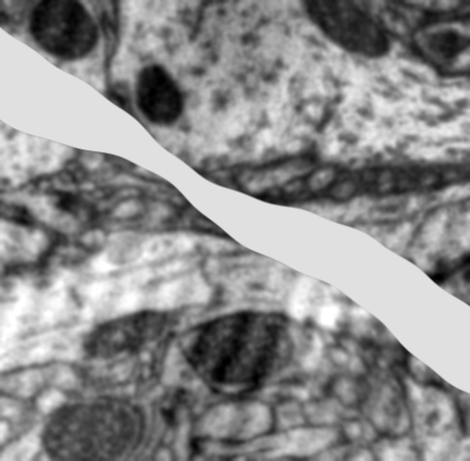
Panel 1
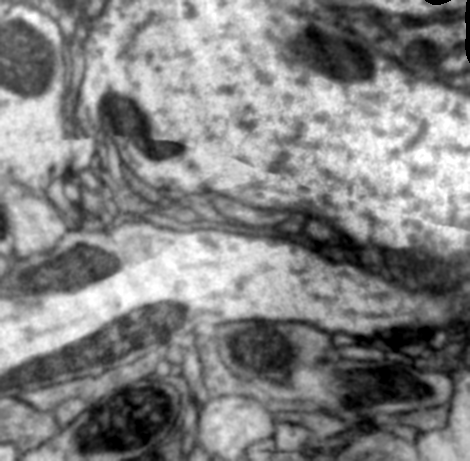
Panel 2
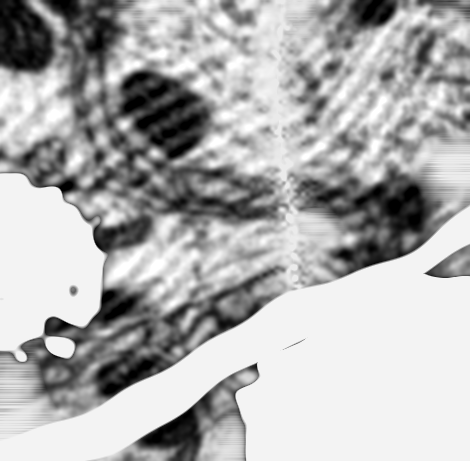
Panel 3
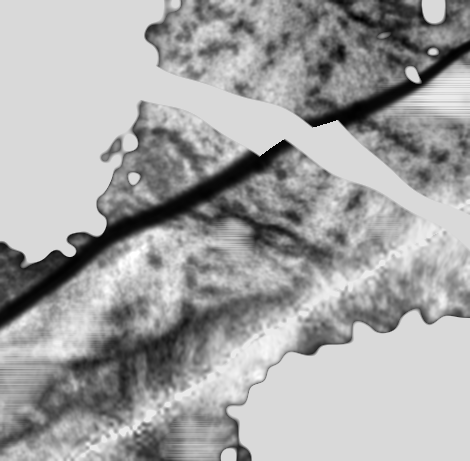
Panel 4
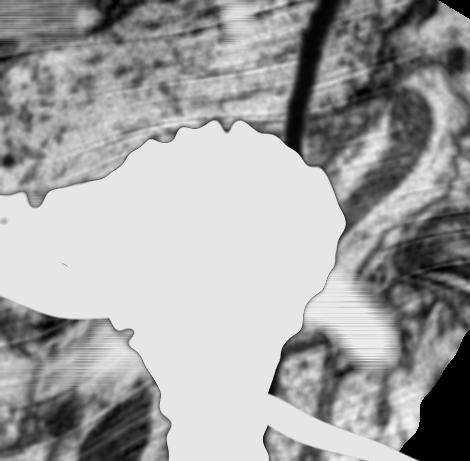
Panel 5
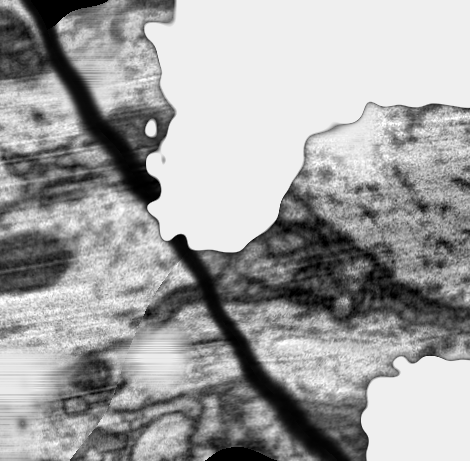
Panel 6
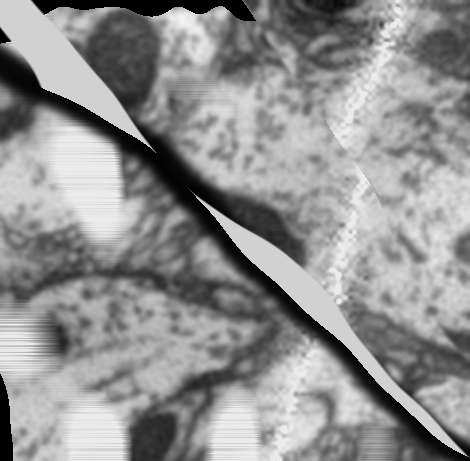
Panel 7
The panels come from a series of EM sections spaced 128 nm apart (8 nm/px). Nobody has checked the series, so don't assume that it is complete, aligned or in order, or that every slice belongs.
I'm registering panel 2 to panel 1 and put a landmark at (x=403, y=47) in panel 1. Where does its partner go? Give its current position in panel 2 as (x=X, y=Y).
(x=377, y=61)

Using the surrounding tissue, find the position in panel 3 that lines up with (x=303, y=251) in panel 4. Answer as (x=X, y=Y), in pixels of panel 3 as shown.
(x=312, y=201)

